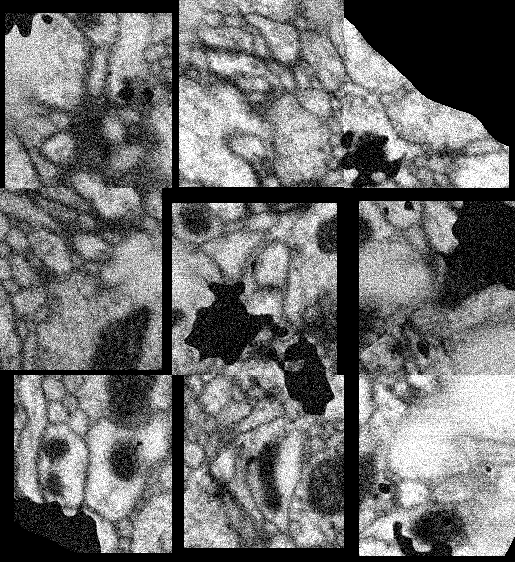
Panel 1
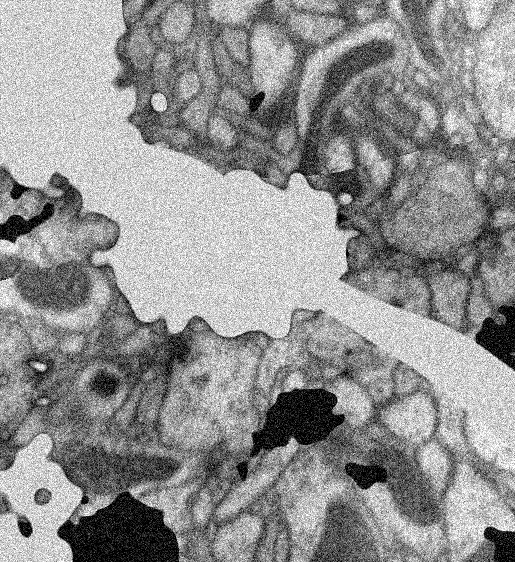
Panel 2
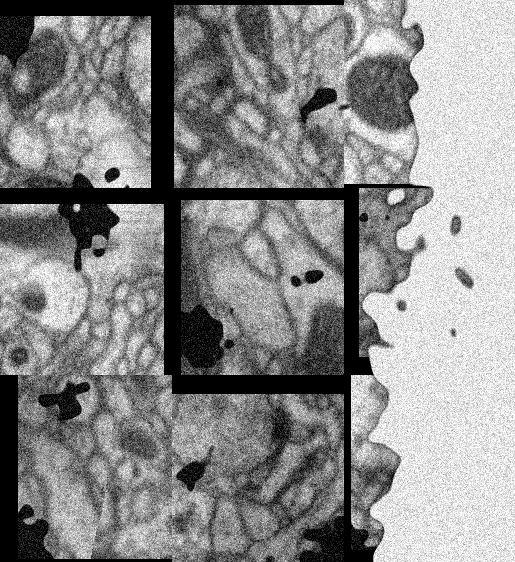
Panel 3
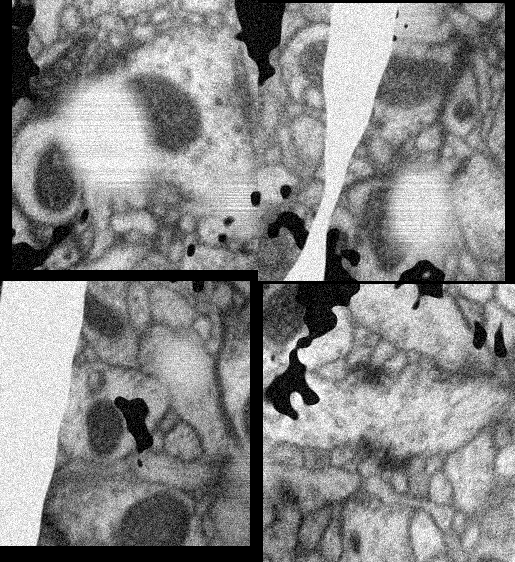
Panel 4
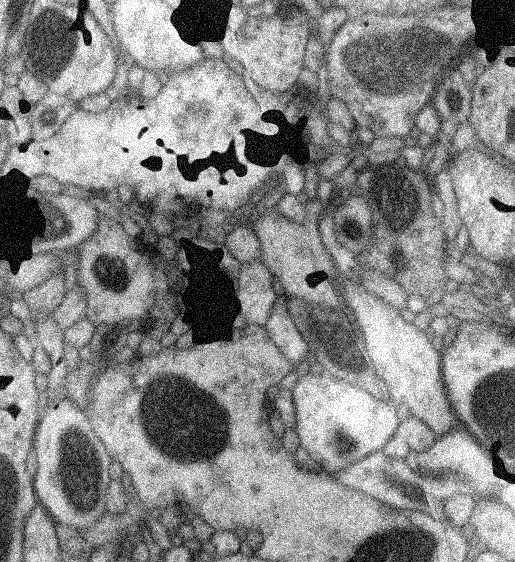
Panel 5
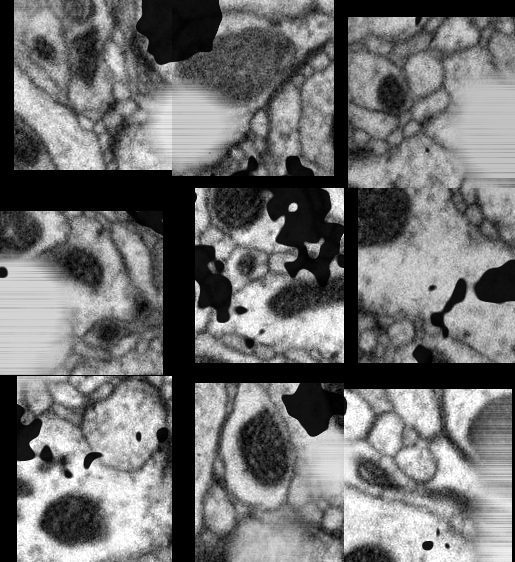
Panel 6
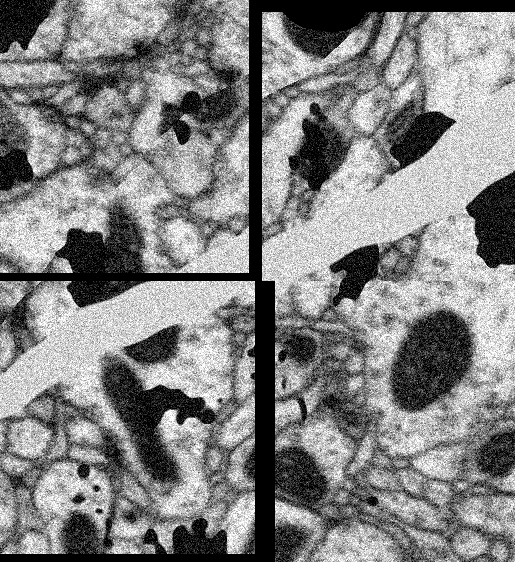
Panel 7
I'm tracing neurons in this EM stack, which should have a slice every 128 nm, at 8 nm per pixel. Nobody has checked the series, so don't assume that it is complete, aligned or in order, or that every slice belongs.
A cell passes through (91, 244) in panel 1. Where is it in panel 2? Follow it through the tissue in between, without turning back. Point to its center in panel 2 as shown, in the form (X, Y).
(223, 136)

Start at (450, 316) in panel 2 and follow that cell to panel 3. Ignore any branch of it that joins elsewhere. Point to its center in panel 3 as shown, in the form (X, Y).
(293, 457)

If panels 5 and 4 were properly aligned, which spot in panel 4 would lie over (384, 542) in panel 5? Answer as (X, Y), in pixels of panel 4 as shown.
(138, 516)

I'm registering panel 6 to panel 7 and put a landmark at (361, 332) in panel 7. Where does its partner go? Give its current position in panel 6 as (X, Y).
(386, 157)

